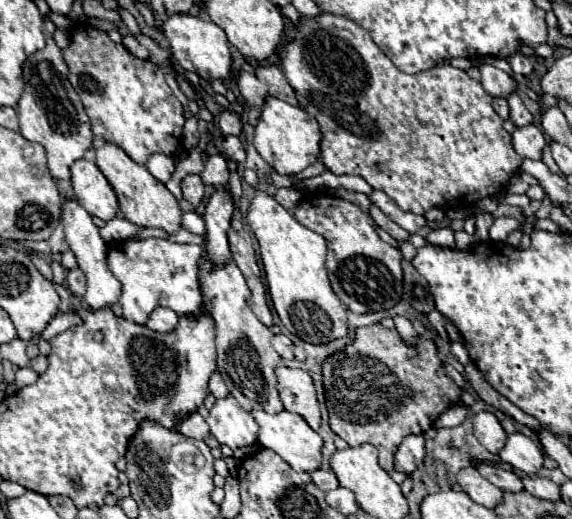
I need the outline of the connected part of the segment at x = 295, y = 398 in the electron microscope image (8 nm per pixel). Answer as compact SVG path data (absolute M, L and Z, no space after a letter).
M279 365L275 369L277 375L277 391L281 397L281 403L287 411L301 415L311 429L319 429L321 425L321 413L319 403L315 397L313 379L303 369L291 369L285 365Z

